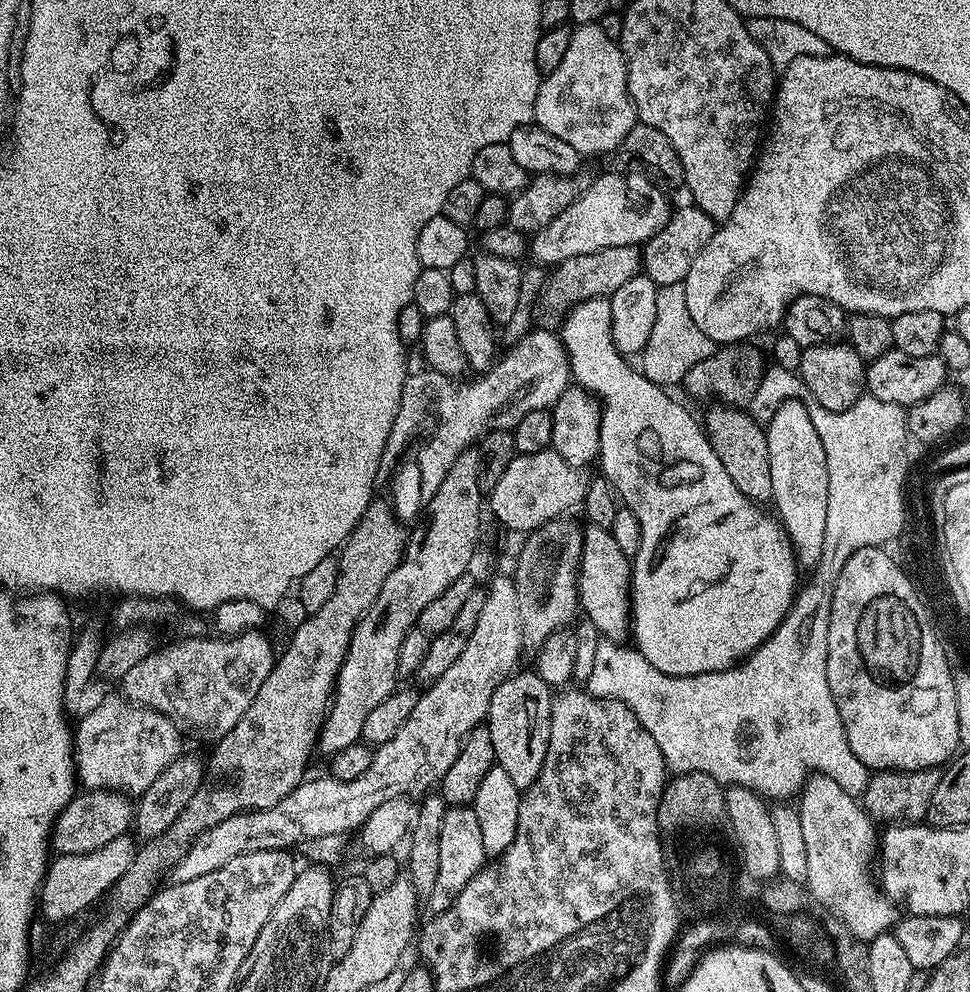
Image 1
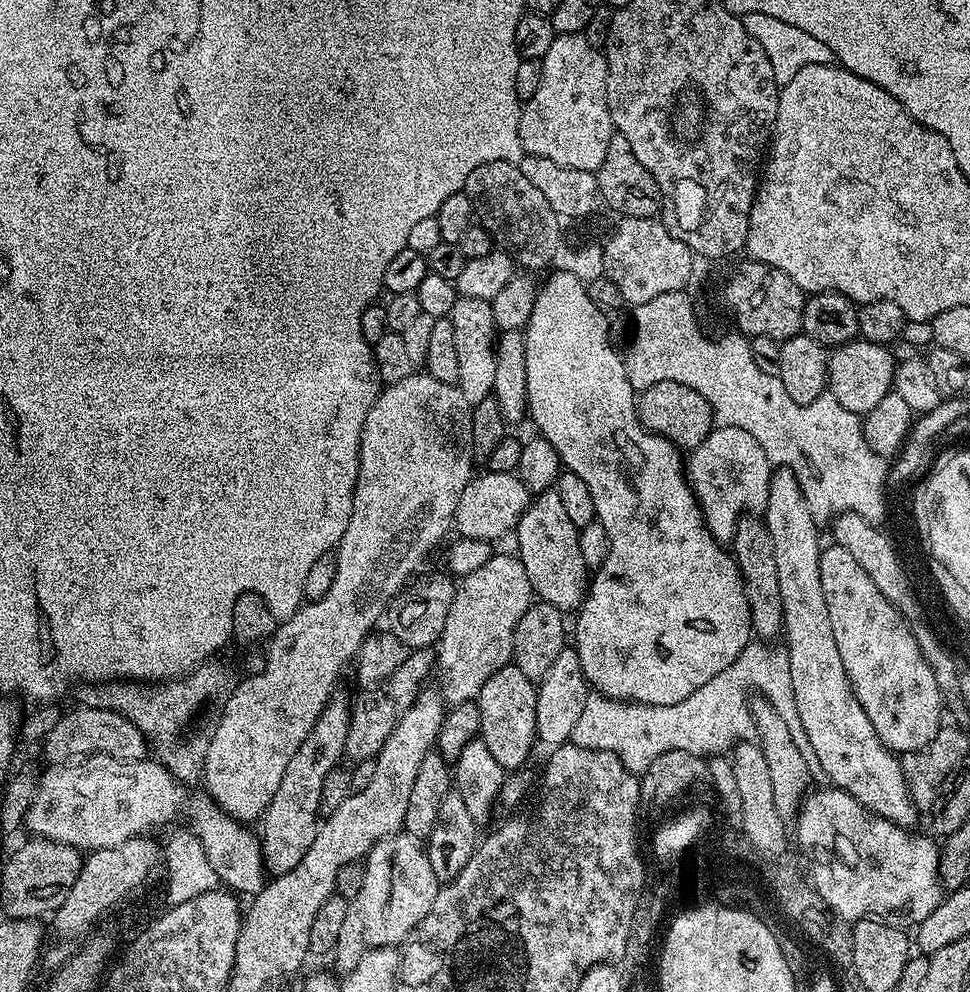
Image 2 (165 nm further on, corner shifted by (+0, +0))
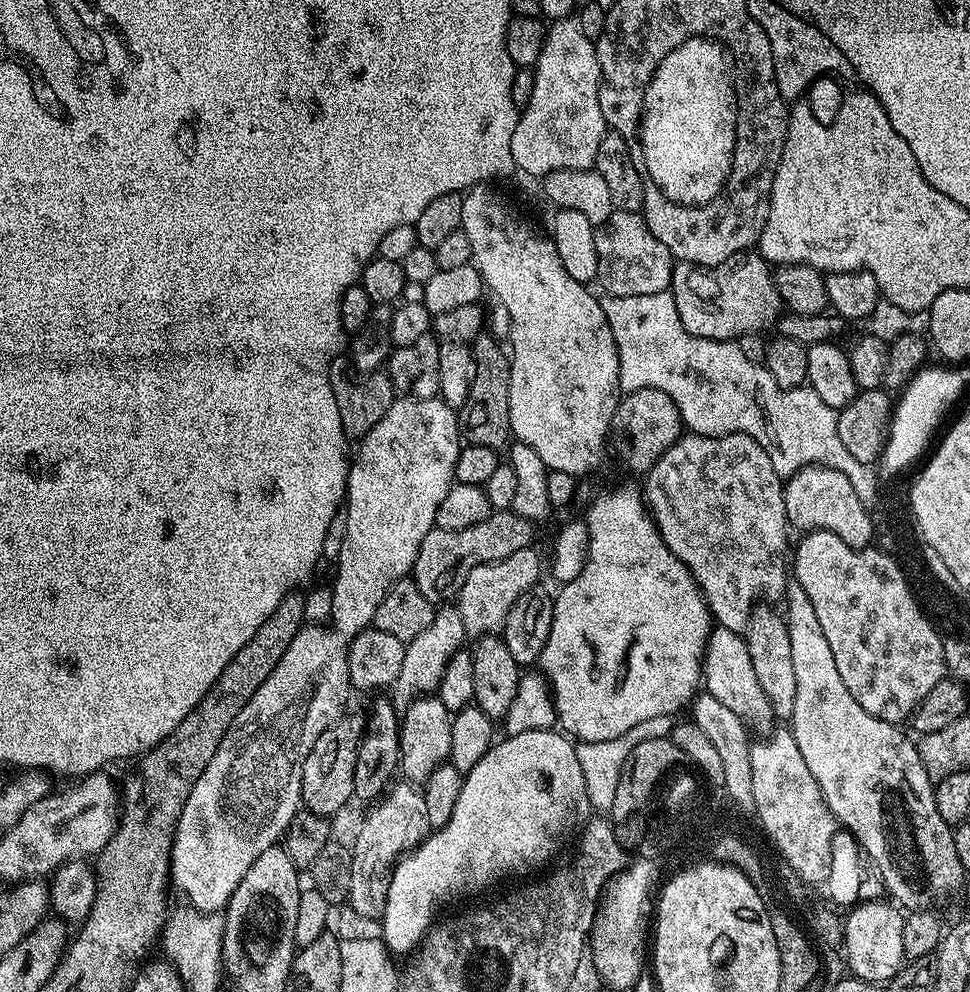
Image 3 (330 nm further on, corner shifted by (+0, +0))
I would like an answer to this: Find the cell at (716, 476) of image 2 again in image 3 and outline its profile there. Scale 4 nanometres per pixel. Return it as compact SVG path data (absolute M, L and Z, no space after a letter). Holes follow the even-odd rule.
M732 432L728 436L681 435L680 439L674 442L674 446L667 448L653 462L652 467L648 469L643 480L642 495L649 512L652 513L652 521L654 521L657 530L662 534L662 538L666 542L668 549L690 570L690 574L696 580L696 585L700 588L700 593L704 595L704 601L708 604L708 609L712 611L713 621L719 627L743 633L748 627L748 620L752 616L752 610L756 607L761 597L768 602L776 602L779 596L781 599L787 593L790 583L790 572L789 569L788 572L784 569L784 555L787 552L789 555L790 552L790 544L788 548L790 525L786 518L786 502L784 501L785 481L776 473L774 470L774 462L770 462L766 450L758 441L741 432Z

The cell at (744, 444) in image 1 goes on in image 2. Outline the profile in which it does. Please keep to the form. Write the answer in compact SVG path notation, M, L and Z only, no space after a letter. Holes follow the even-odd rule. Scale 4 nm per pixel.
M745 514L736 523L736 535L732 538L730 546L743 574L750 602L753 633L761 641L775 641L775 636L779 637L784 630L784 611L782 594L778 590L778 562L774 554L774 538L770 538L770 530L759 515Z

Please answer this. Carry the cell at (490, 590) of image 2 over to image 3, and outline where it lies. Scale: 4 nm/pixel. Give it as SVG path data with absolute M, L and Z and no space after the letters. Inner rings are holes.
M535 547L523 548L510 554L510 558L474 566L474 570L470 570L470 578L466 578L458 593L458 607L464 631L469 637L479 638L499 633L503 629L510 614L510 606L518 602L521 594L529 591L540 576L540 556L536 551Z

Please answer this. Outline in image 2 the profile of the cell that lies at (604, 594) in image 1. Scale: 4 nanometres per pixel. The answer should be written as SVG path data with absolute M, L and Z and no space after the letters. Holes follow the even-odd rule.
M544 490L537 496L540 497L529 503L516 524L515 551L526 570L526 578L530 578L533 593L543 603L561 610L579 609L590 583L590 565L580 545L581 529L570 520L566 506L562 506L562 498L555 490Z

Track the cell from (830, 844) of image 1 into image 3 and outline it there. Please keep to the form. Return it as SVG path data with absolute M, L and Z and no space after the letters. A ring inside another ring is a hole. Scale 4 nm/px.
M713 627L712 635L708 637L708 650L704 654L702 684L711 696L722 701L729 710L734 710L753 729L768 728L774 721L770 698L766 698L766 690L762 690L754 675L754 662L750 662L748 643L741 633Z

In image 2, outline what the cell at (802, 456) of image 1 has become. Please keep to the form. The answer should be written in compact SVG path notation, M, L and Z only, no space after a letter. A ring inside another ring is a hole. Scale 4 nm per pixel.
M777 467L772 474L768 491L768 507L763 509L764 525L770 530L770 538L774 538L774 554L778 562L778 590L782 594L782 610L784 611L783 639L786 641L790 658L790 680L794 690L794 713L804 726L804 734L808 744L816 751L816 760L820 768L829 776L831 783L843 792L849 792L862 807L874 816L881 816L890 822L911 829L916 820L918 809L910 798L906 778L902 774L900 756L888 749L878 738L870 718L866 718L866 710L858 702L852 689L850 678L846 674L846 666L842 666L842 658L838 654L838 642L834 642L834 629L830 626L830 610L826 606L826 594L822 594L822 574L820 573L820 532L818 521L813 516L806 498L800 477L791 468Z

